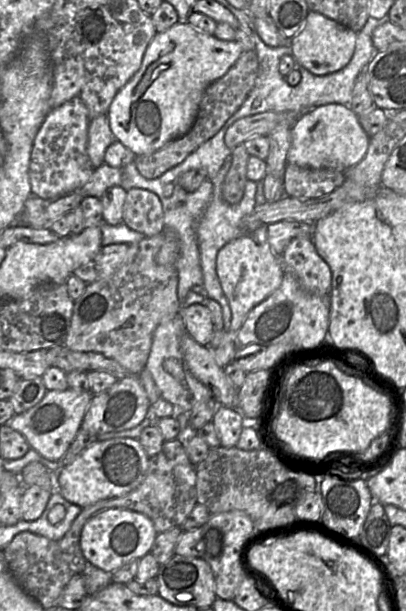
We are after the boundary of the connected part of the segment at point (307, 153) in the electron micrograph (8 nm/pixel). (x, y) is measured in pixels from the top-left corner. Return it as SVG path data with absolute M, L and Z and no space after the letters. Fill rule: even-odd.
M330 103L316 106L304 111L293 124L287 162L315 169L346 171L364 158L369 141L370 135L348 105Z

